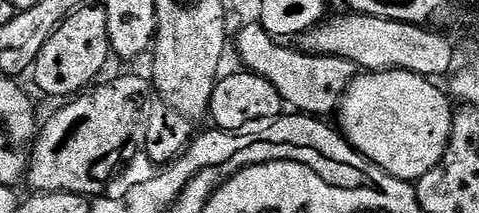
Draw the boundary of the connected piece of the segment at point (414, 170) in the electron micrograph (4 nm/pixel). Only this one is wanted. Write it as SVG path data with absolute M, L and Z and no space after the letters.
M401 69L361 72L352 78L340 98L339 132L373 165L392 177L415 183L426 171L434 171L452 130L453 102L436 85L435 80Z

